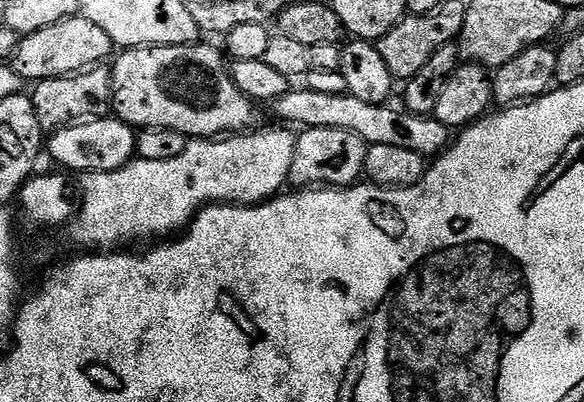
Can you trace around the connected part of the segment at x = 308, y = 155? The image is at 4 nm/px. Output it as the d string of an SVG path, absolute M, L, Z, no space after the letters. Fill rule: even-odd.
M342 127L304 129L297 136L294 163L290 163L289 182L296 187L347 187L361 180L368 145L354 131Z

